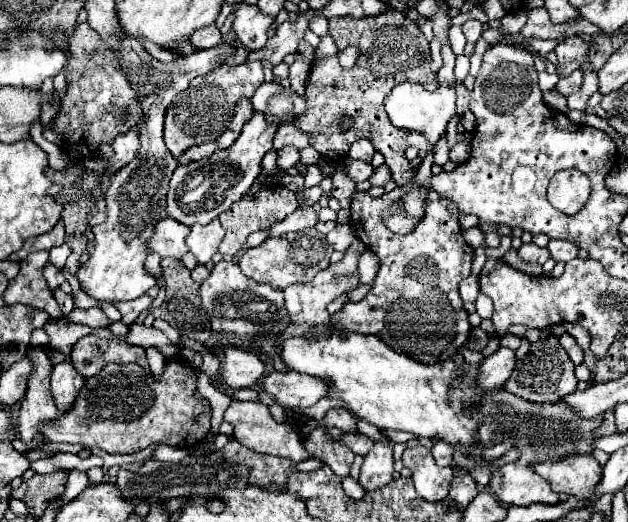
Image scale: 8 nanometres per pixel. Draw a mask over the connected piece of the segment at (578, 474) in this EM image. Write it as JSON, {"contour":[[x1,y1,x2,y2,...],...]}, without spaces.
{"contour":[[571,454,557,460,531,464,553,488,553,492,565,492,575,498,587,498,601,478,601,466,591,454]]}

